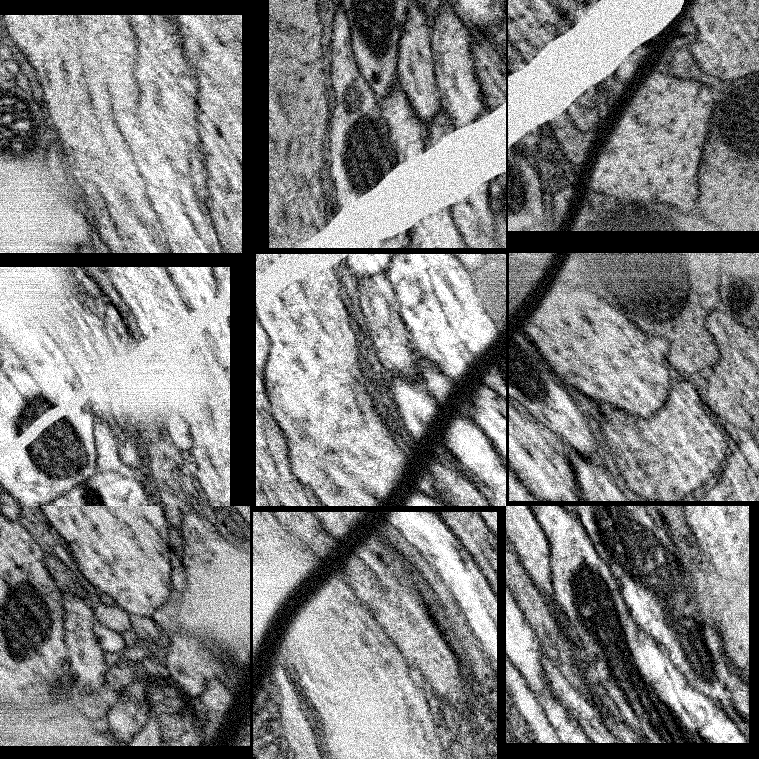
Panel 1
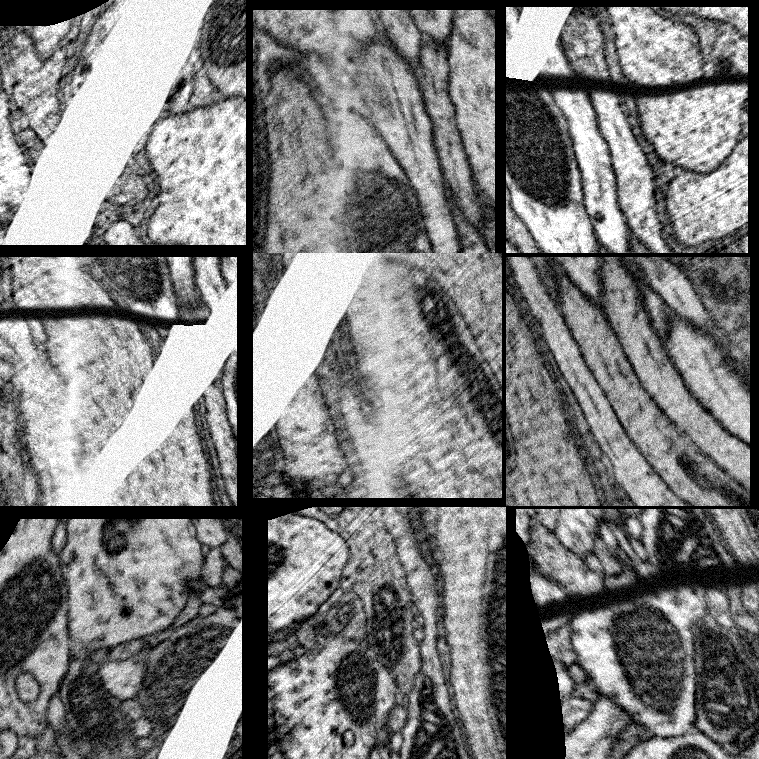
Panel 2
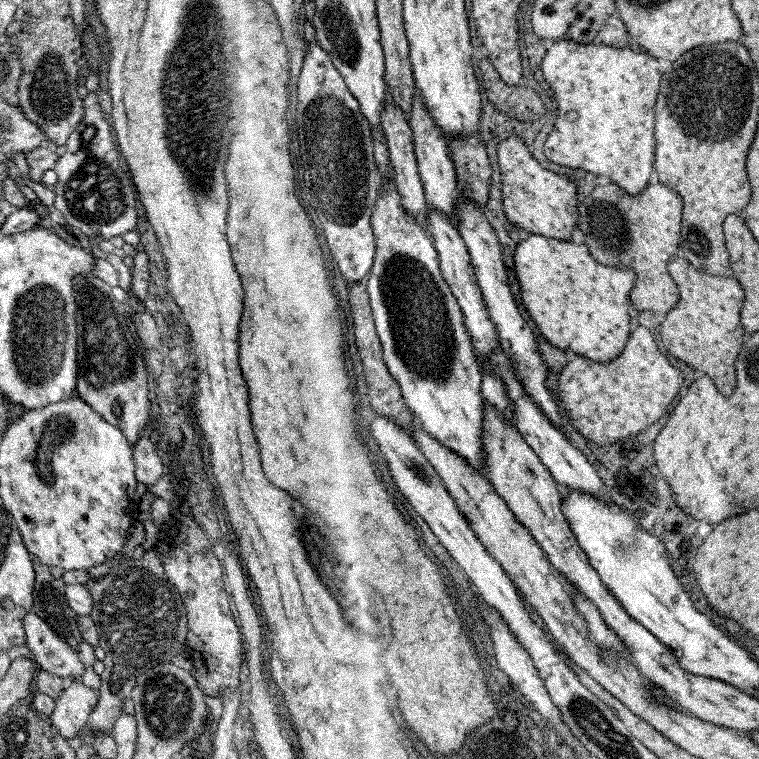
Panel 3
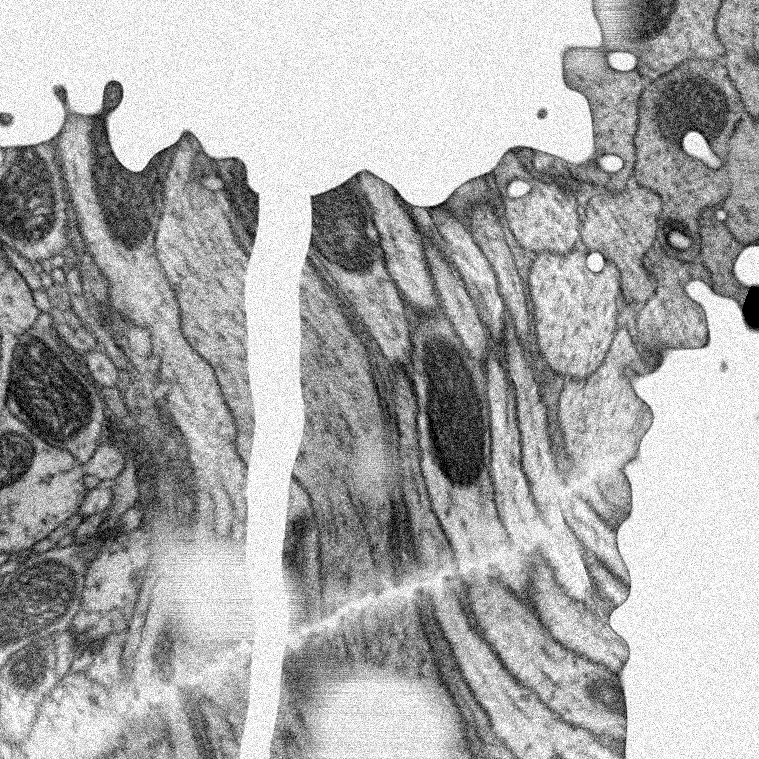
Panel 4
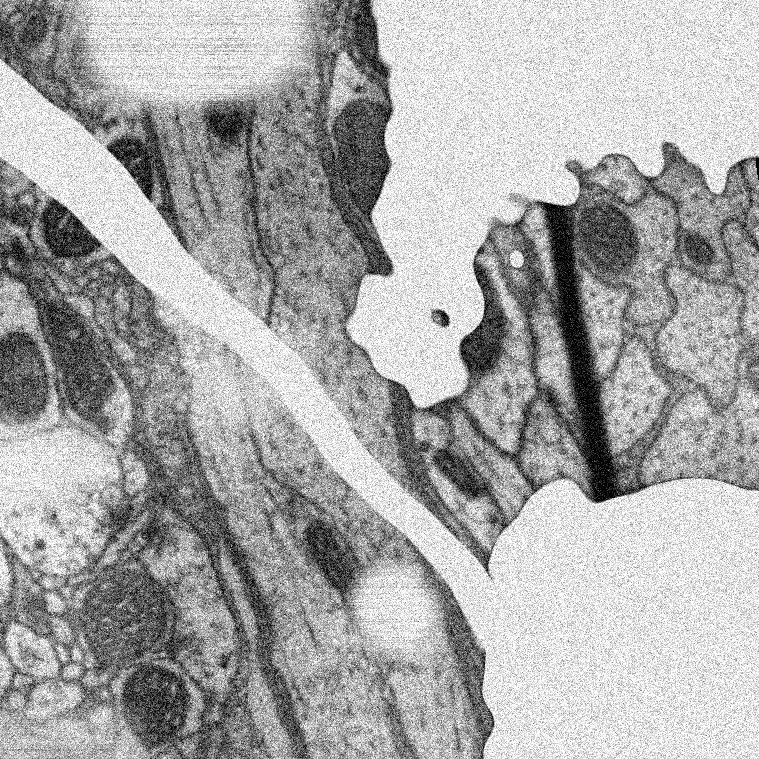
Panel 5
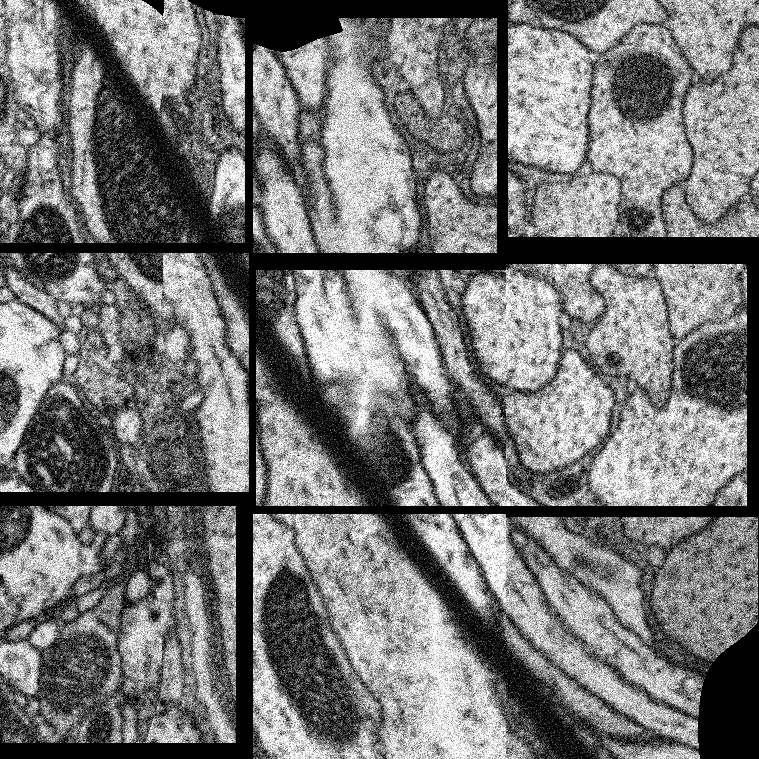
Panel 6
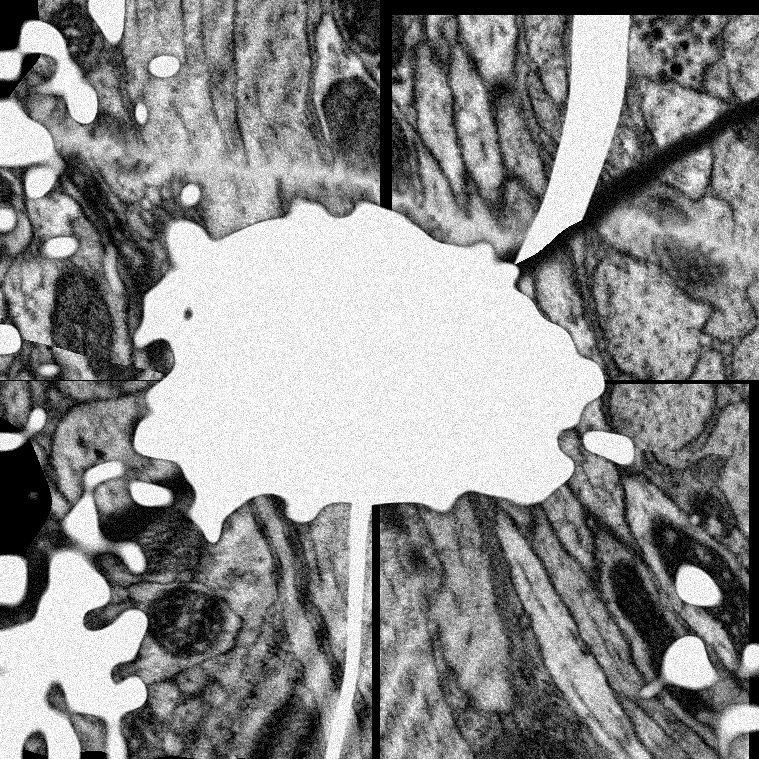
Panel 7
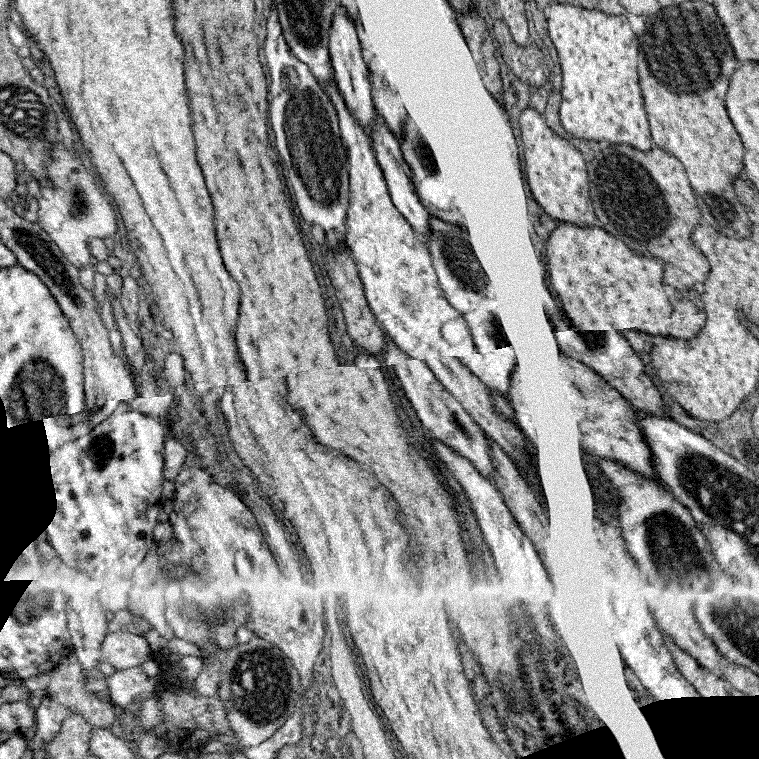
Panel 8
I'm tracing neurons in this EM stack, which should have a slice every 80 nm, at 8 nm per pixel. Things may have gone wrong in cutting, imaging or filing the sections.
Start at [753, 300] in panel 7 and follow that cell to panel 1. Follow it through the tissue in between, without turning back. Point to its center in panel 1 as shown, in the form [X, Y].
[748, 394]

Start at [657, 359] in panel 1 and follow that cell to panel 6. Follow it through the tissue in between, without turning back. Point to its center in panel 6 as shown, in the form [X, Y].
[506, 322]

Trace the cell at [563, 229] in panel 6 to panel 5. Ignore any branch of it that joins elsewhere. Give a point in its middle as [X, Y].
[626, 245]

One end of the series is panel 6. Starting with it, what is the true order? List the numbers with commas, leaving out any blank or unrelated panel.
6, 4, 2, 3, 5, 7, 8, 1

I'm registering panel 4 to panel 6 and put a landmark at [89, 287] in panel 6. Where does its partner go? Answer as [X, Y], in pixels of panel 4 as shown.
[60, 244]

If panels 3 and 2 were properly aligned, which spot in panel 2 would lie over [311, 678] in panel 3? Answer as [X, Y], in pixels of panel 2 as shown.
[438, 457]

